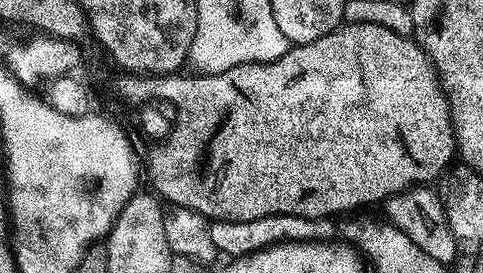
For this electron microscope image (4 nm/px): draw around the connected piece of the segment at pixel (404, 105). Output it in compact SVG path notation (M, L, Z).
M346 23L316 41L291 46L284 57L276 57L271 63L245 63L236 65L224 73L203 75L186 73L186 107L182 107L182 147L186 151L214 151L214 159L154 159L154 176L149 186L157 191L186 191L186 195L170 195L165 202L174 207L187 207L204 218L220 223L256 221L269 215L295 215L305 219L335 217L341 211L353 207L366 207L369 203L381 204L401 191L412 187L434 185L438 178L451 170L456 159L456 134L450 115L451 100L448 98L438 71L422 48L413 38L392 33L384 25L360 25Z

